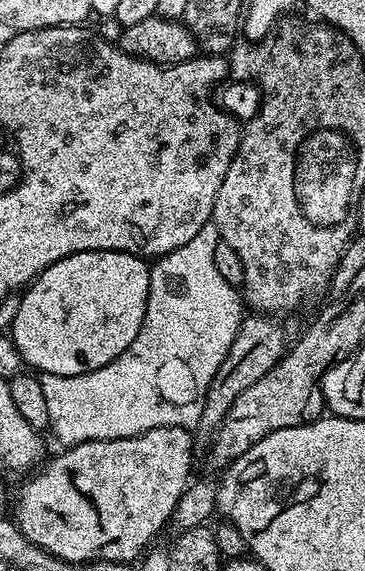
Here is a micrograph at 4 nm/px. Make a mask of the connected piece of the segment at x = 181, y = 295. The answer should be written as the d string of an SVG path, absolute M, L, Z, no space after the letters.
M208 223L174 252L161 257L150 269L150 293L140 334L108 366L79 376L45 374L41 377L44 402L48 402L49 431L54 431L62 446L83 444L89 440L123 440L153 428L180 426L193 429L200 422L204 398L220 362L228 354L244 319L244 300L235 285L224 282L216 270L218 227Z

